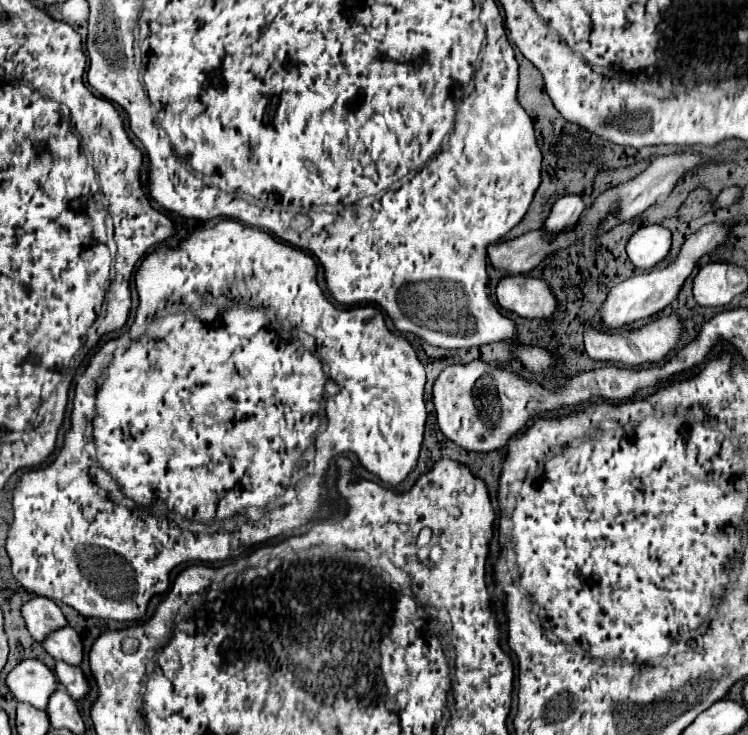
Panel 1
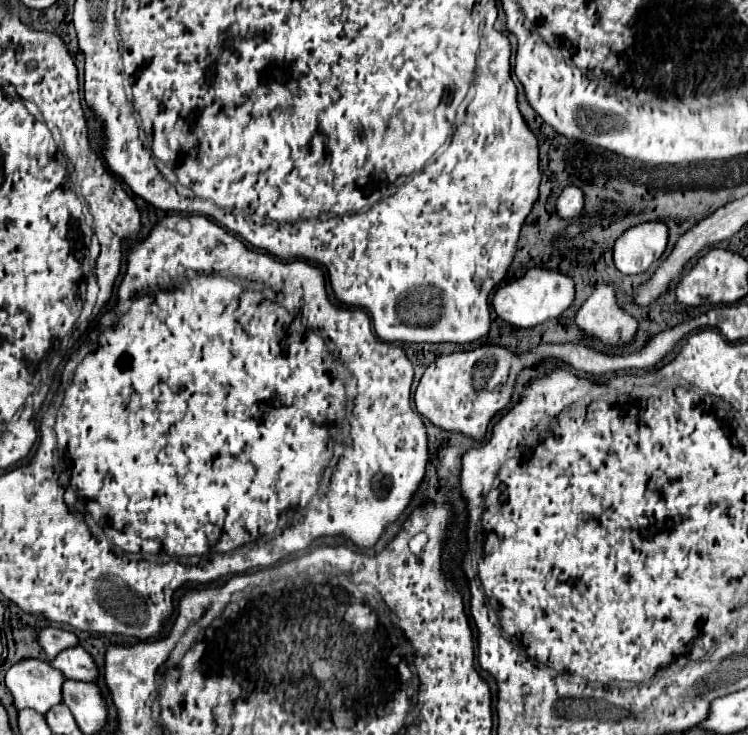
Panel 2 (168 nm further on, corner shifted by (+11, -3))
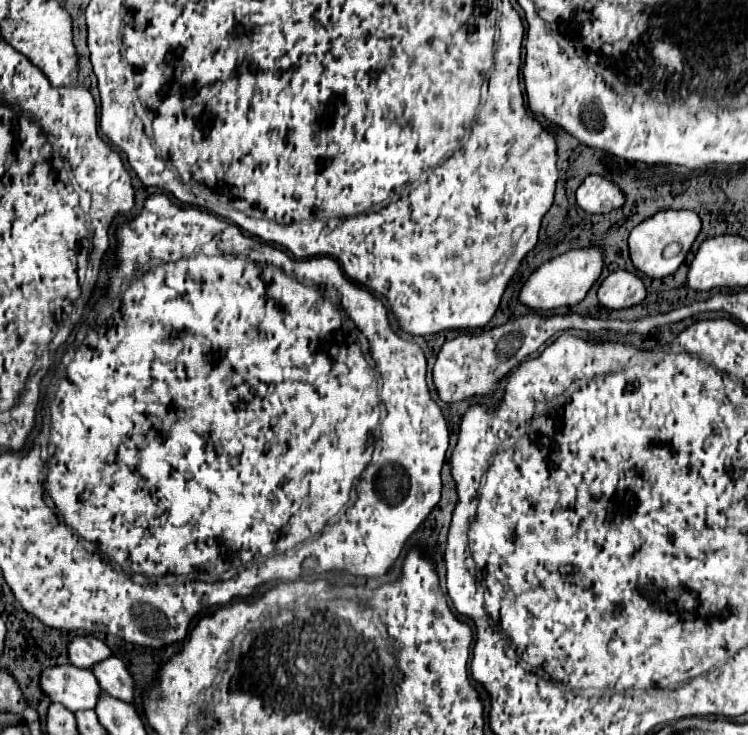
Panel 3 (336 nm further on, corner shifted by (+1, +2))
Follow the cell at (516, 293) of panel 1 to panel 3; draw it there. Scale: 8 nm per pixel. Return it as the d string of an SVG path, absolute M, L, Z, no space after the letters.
M589 246L589 248L577 248L569 250L545 264L541 264L525 282L521 288L519 300L533 308L533 310L553 310L559 306L575 306L585 298L589 288L597 282L603 270L603 258L605 250L601 246Z

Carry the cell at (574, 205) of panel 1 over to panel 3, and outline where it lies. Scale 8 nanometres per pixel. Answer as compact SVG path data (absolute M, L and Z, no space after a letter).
M599 174L587 176L577 190L577 204L589 214L607 214L621 208L625 200L623 190Z

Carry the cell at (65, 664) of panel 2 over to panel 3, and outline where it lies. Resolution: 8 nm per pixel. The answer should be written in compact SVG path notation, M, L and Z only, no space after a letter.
M111 656L95 664L93 672L105 694L113 698L121 698L123 702L129 702L129 704L135 700L135 680L123 660Z

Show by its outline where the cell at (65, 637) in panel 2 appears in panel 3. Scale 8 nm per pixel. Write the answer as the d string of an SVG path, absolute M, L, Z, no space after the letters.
M77 636L69 642L69 660L77 668L91 670L95 662L103 662L107 656L111 656L111 650L93 636Z

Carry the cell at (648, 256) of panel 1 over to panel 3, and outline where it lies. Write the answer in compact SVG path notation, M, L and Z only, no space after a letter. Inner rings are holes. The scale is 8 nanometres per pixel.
M661 210L655 216L643 220L639 226L635 226L631 230L631 236L629 236L631 262L639 272L647 274L649 278L665 278L665 276L673 274L683 264L685 254L693 246L699 232L701 232L701 218L697 216L697 212L691 212L691 210ZM671 242L679 242L683 246L683 250L681 250L681 254L677 254L673 258L665 258L663 250Z

